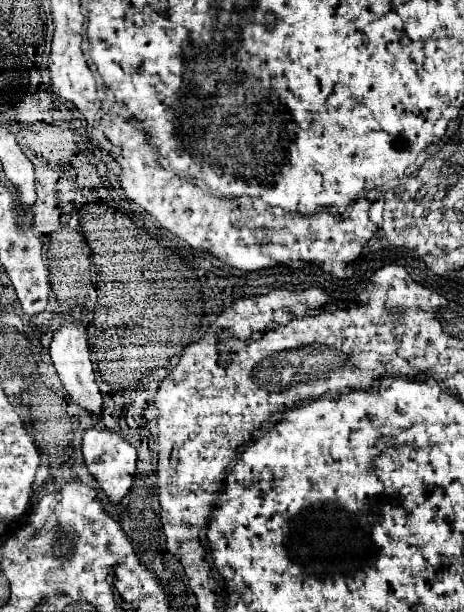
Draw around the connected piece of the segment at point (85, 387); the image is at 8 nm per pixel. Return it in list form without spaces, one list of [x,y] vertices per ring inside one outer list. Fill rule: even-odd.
[[[73,321],[63,323],[61,329],[55,331],[55,335],[53,335],[49,353],[51,353],[53,365],[55,365],[57,373],[59,373],[61,381],[65,385],[65,391],[71,397],[71,401],[77,403],[83,411],[101,417],[101,413],[103,413],[103,397],[101,397],[99,387],[95,383],[95,373],[93,373],[93,363],[89,359],[89,345],[87,345],[85,327],[79,325],[79,323],[73,323]]]

